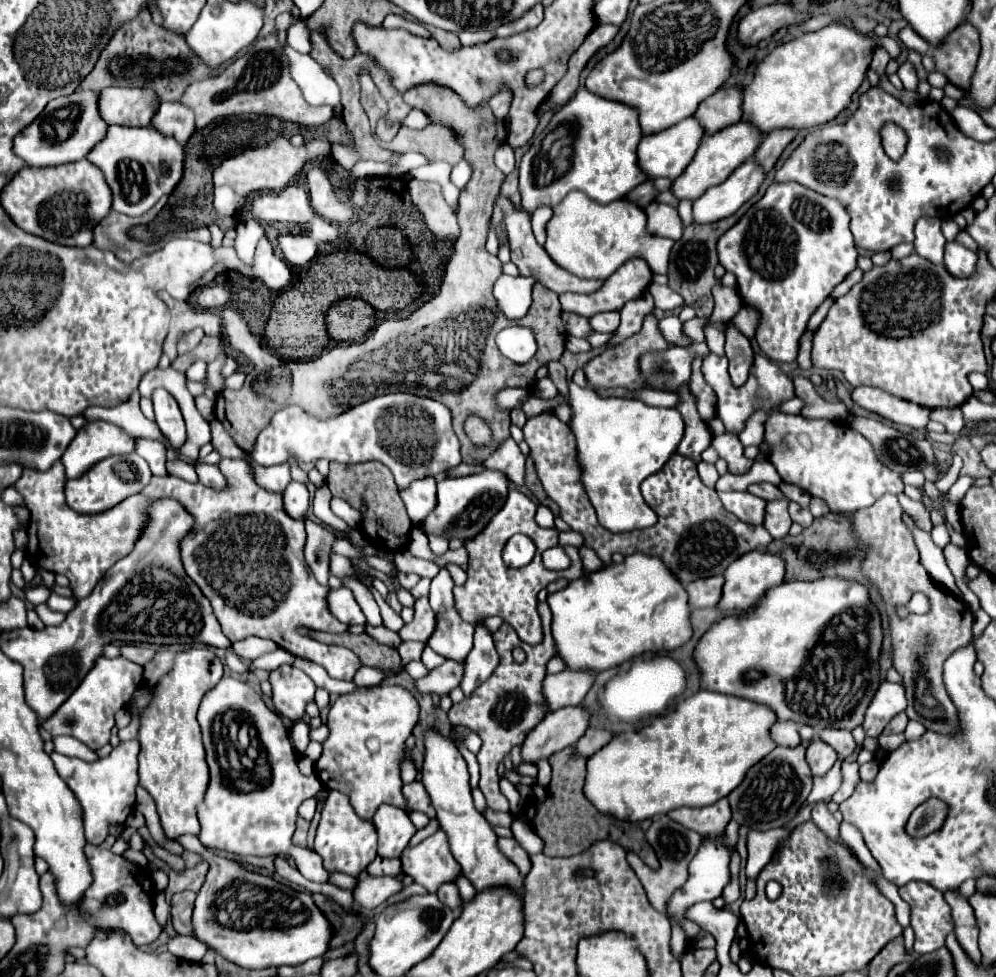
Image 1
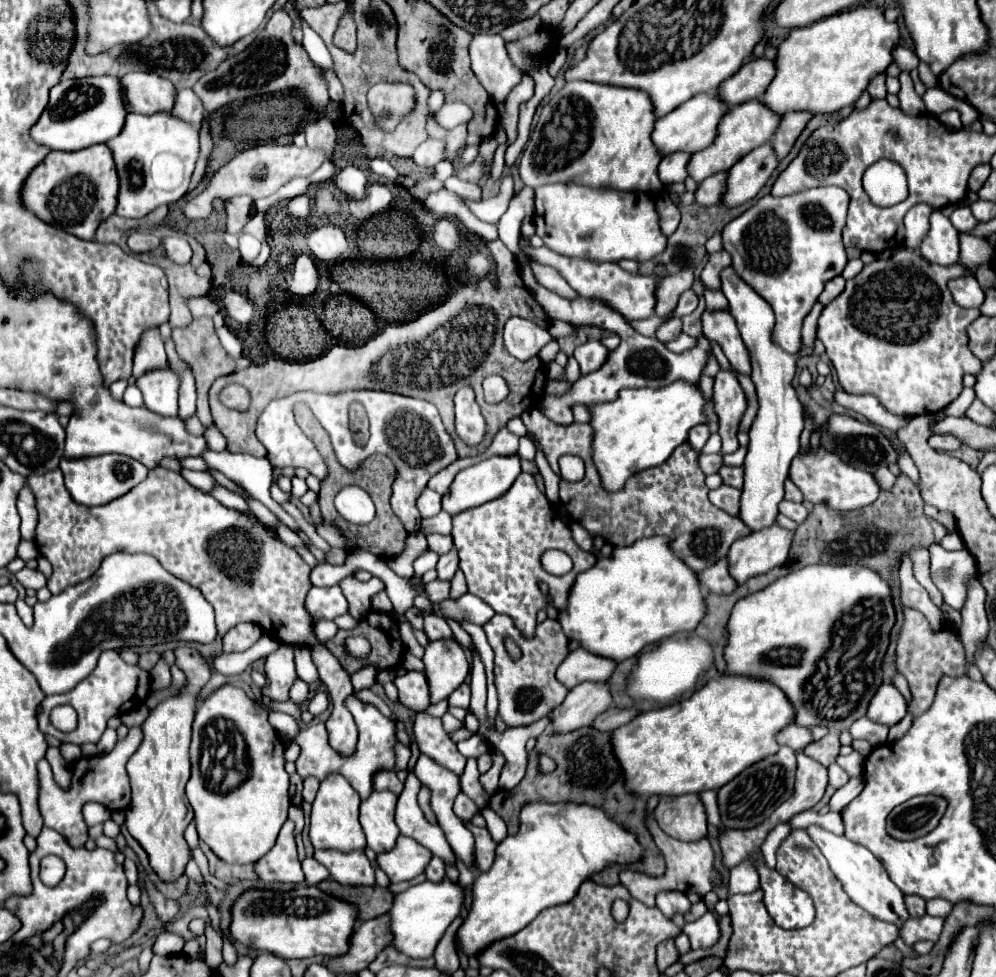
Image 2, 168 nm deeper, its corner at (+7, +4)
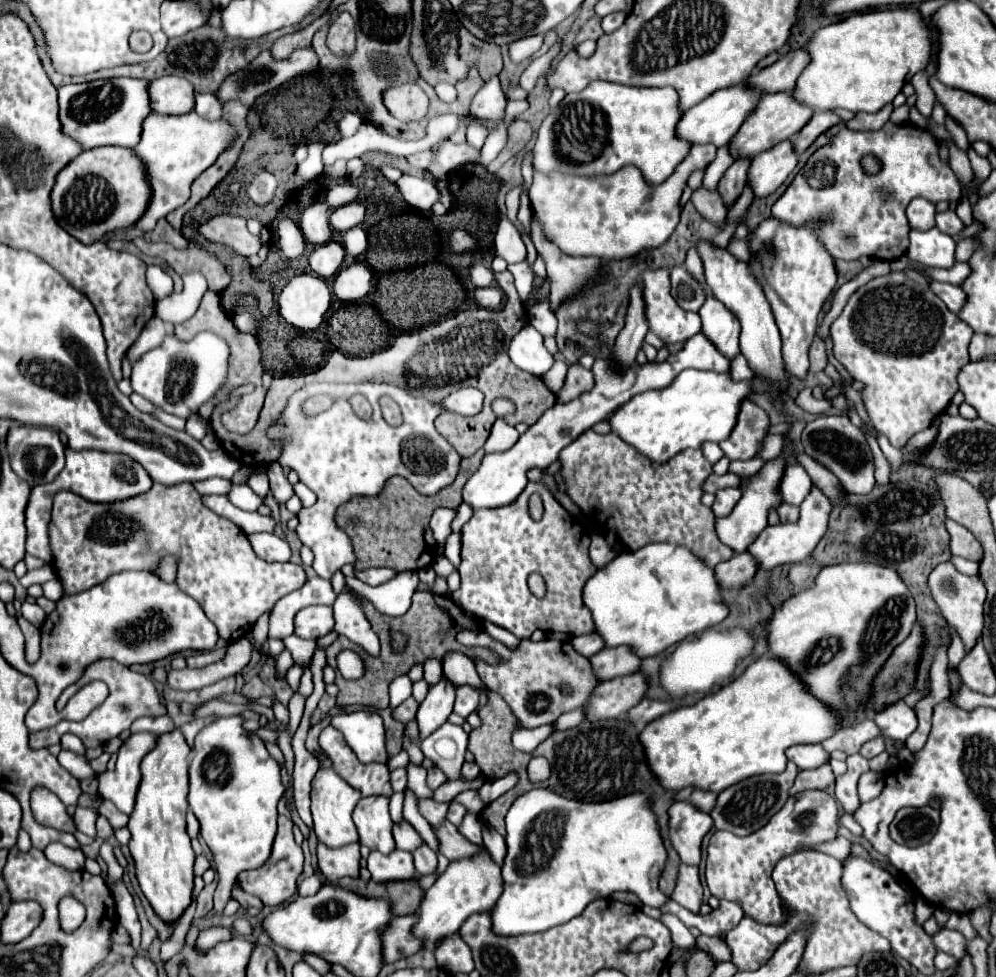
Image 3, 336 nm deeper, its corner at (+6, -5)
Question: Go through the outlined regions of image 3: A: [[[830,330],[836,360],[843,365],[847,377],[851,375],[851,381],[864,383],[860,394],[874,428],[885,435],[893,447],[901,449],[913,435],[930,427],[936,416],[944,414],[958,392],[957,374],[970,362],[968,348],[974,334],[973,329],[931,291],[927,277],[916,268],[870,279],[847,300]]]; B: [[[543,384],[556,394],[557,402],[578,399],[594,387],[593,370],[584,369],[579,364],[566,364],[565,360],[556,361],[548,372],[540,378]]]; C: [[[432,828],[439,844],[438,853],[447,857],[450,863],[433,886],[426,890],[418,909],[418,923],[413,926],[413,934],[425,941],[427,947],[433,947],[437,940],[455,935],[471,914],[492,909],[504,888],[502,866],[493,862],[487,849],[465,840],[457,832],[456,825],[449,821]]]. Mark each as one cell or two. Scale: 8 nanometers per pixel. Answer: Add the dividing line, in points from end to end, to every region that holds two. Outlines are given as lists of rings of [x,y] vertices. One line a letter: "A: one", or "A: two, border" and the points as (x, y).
A: one
B: two, border (568, 367), (564, 382), (555, 393)
C: two, border (483, 847), (468, 856), (450, 861)

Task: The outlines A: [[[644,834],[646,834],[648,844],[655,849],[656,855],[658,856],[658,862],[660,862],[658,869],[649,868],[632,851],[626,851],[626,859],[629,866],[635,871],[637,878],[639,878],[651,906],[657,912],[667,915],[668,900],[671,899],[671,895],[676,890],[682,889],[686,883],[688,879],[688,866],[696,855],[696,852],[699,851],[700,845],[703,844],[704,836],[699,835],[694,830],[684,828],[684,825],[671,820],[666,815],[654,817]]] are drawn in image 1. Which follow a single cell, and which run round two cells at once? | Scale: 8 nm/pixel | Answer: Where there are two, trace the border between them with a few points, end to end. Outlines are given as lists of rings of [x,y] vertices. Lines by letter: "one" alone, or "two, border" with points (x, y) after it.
A: one

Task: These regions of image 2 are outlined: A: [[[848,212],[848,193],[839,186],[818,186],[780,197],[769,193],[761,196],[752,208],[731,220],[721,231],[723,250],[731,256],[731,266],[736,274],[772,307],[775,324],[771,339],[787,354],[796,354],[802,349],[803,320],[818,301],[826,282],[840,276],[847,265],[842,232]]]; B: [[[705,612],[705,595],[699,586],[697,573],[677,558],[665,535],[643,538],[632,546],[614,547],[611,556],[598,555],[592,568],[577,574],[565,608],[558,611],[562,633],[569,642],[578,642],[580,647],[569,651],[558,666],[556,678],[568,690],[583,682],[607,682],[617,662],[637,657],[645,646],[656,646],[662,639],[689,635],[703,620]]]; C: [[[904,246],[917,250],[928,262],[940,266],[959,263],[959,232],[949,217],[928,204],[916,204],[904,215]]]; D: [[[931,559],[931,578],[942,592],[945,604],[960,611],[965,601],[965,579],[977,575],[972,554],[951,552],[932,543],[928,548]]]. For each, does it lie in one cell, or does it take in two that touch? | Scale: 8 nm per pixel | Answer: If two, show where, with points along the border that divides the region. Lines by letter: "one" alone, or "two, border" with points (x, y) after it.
A: one
B: two, border (580, 647), (592, 654), (600, 655), (616, 662)
C: two, border (933, 209), (929, 215), (929, 230), (923, 238), (919, 250)
D: one

